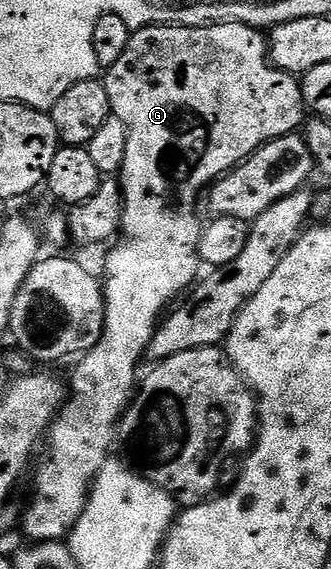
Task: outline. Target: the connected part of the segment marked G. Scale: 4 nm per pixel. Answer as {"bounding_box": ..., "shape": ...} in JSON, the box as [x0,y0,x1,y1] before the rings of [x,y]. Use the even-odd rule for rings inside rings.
{"bounding_box":[21,23,305,543],"shape":[[[221,23],[217,27],[173,27],[172,25],[148,25],[136,28],[132,32],[129,44],[125,46],[125,52],[121,59],[113,63],[106,70],[105,84],[109,91],[109,103],[111,112],[129,131],[129,144],[125,147],[125,163],[121,170],[121,188],[123,191],[123,228],[118,238],[115,250],[107,257],[107,281],[105,277],[105,323],[101,339],[92,349],[78,358],[75,370],[71,373],[71,385],[69,381],[69,400],[59,410],[57,416],[52,420],[46,434],[45,446],[47,445],[47,457],[39,461],[39,470],[35,473],[35,494],[31,497],[31,506],[21,513],[21,529],[27,536],[26,540],[31,543],[41,541],[63,541],[70,538],[75,530],[75,524],[81,519],[81,515],[87,506],[87,499],[91,495],[91,487],[95,484],[95,476],[107,464],[111,453],[111,440],[117,437],[117,426],[128,405],[133,400],[133,394],[137,389],[137,377],[135,372],[139,369],[139,360],[144,360],[148,347],[156,329],[161,324],[161,318],[168,312],[169,306],[176,300],[178,293],[186,294],[196,284],[200,276],[201,262],[199,260],[199,240],[203,234],[204,222],[199,221],[199,209],[201,213],[201,198],[206,190],[210,189],[224,173],[231,172],[236,165],[241,164],[245,158],[250,157],[265,143],[269,143],[278,137],[284,137],[296,132],[304,124],[305,106],[303,103],[302,84],[292,74],[279,69],[271,61],[269,52],[269,41],[260,30],[253,27],[245,27],[245,23]]]}

